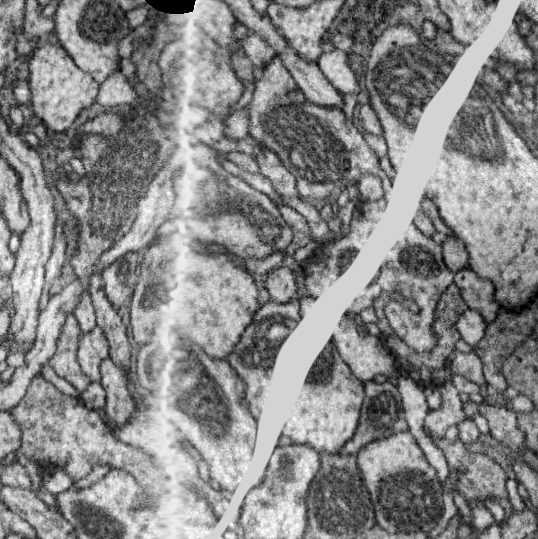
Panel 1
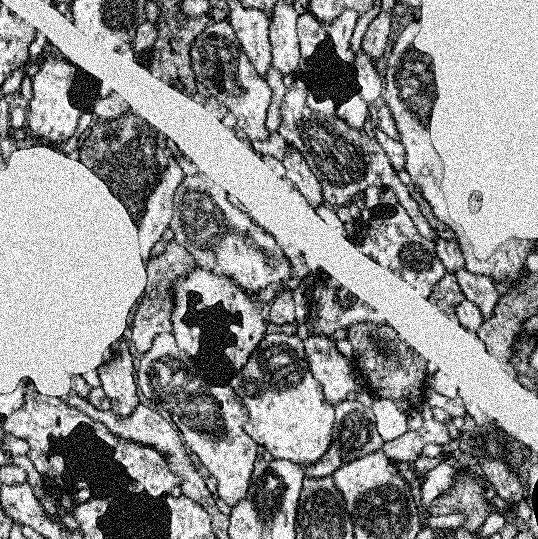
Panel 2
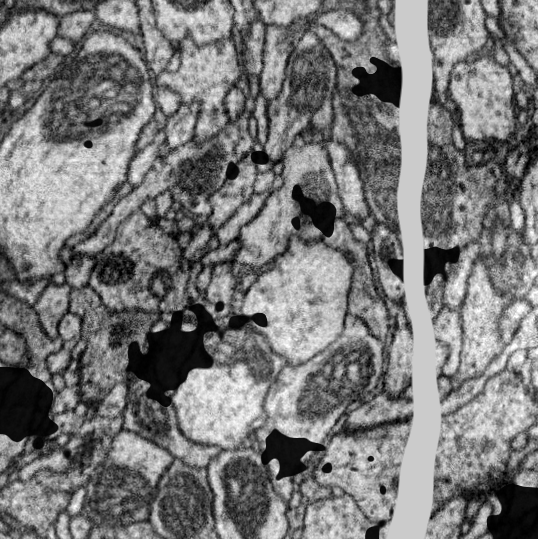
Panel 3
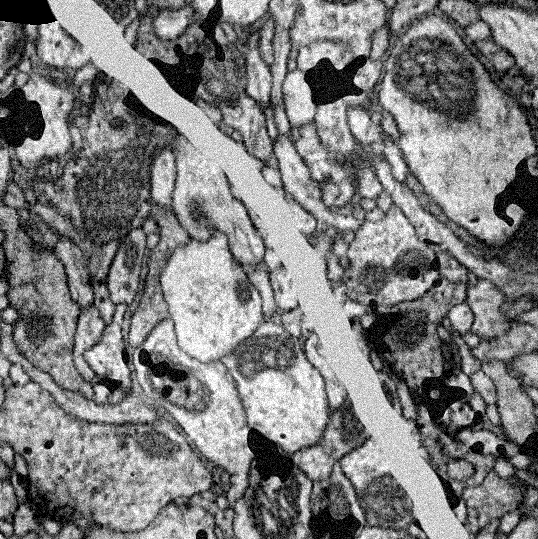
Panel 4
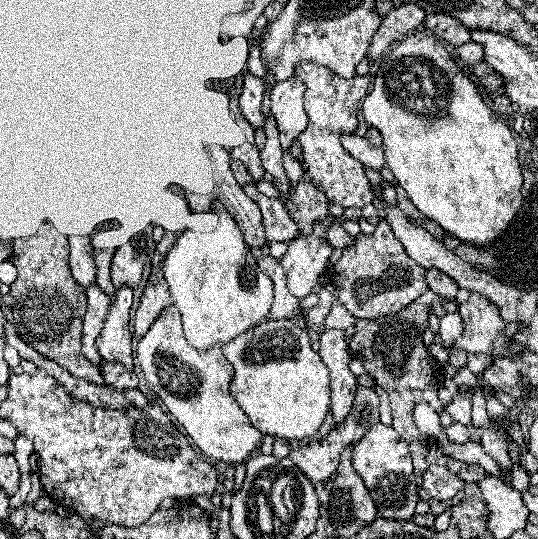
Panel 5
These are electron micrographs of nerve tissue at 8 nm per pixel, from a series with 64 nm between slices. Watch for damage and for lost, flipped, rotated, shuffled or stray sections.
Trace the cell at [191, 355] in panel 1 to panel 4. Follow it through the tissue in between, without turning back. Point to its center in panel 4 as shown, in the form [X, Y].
[203, 397]

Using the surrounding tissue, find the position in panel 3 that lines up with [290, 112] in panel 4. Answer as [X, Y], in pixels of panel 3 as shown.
[245, 120]

